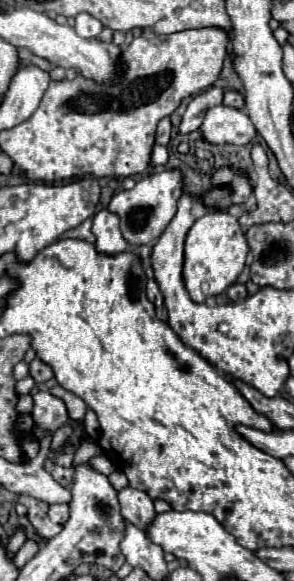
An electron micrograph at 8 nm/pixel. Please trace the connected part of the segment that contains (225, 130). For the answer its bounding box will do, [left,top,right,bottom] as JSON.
[200,105,256,145]

